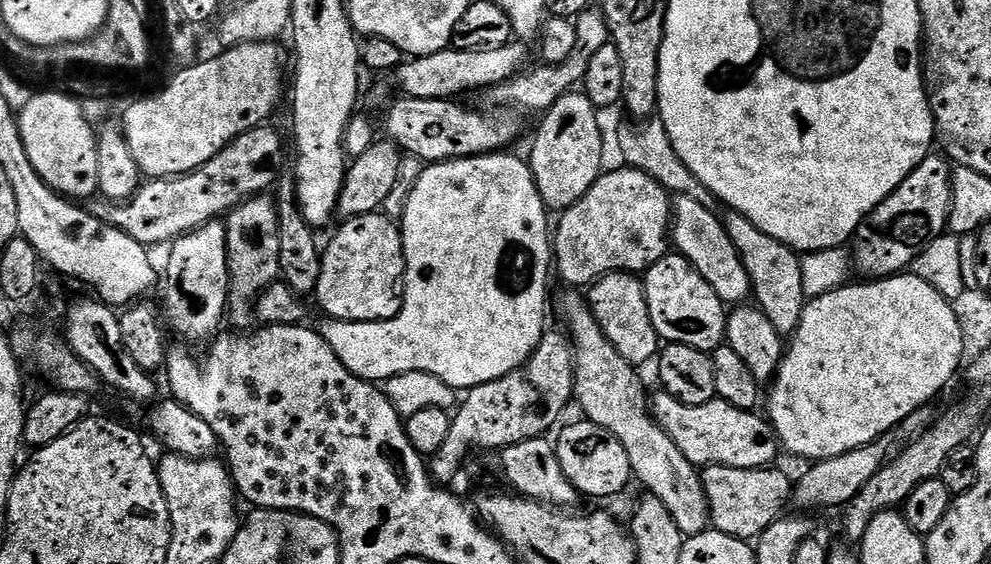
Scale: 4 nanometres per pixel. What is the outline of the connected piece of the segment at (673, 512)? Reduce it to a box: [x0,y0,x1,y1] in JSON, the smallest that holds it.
[554,286,709,537]

